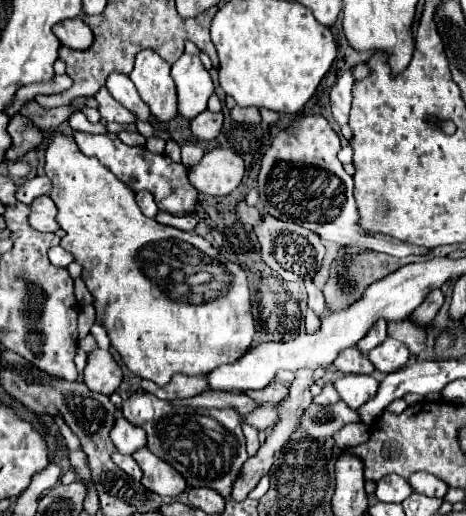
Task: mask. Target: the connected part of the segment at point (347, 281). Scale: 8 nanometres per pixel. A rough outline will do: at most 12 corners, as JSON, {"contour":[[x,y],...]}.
{"contour":[[338,248],[324,284],[328,312],[348,308],[366,286],[424,260]]}

